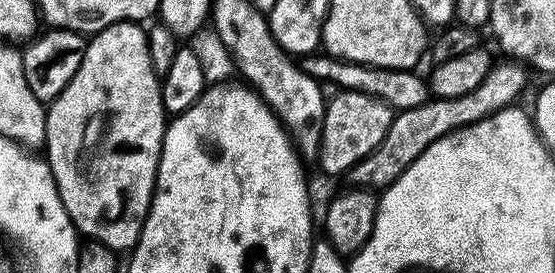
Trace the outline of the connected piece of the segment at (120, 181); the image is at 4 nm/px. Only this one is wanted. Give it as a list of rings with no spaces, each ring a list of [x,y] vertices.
[[[132,20],[116,22],[103,32],[93,33],[80,70],[72,74],[72,82],[60,90],[57,98],[49,101],[46,110],[44,159],[52,170],[64,210],[68,210],[71,222],[83,237],[98,240],[115,250],[133,249],[140,238],[150,199],[154,196],[168,123],[168,113],[162,105],[160,77],[152,70],[146,34],[147,29]]]

